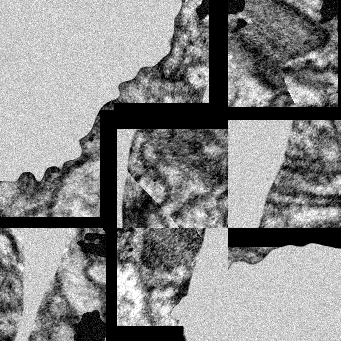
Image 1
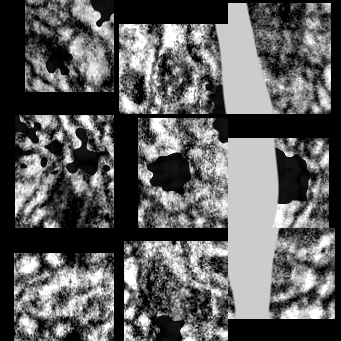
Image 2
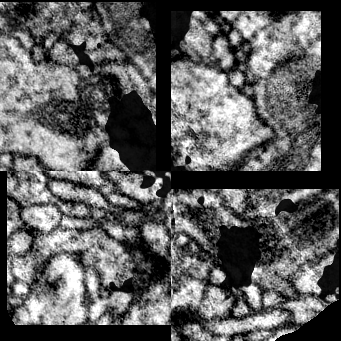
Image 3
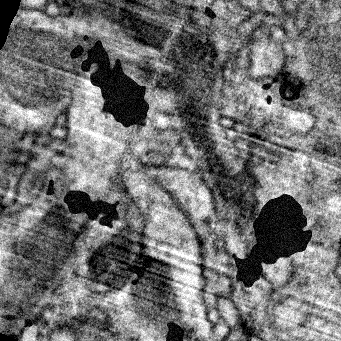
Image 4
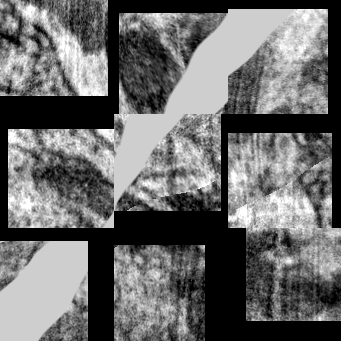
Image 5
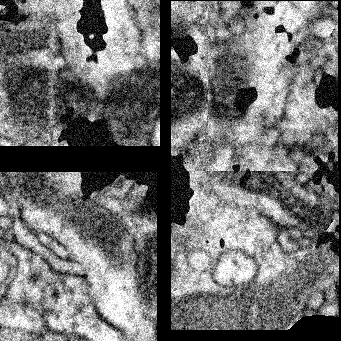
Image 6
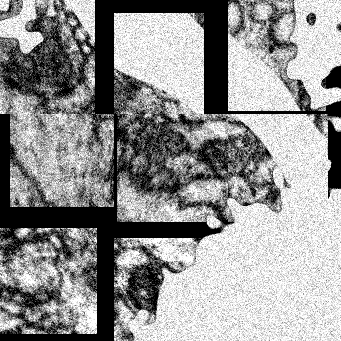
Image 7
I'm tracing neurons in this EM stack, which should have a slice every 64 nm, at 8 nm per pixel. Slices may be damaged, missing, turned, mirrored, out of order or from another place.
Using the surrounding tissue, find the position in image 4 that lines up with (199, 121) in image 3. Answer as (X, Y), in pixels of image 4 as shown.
(113, 146)

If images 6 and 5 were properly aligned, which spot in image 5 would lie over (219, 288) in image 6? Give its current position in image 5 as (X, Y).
(80, 309)

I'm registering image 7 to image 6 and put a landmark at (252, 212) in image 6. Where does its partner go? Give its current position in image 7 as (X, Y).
(209, 122)

